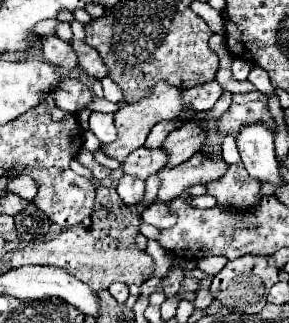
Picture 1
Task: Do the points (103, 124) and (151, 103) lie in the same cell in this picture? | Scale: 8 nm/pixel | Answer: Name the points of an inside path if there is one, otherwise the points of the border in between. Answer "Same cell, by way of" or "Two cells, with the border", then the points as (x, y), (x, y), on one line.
Two cells, with the border (101, 146), (110, 145), (117, 138), (117, 127), (115, 127), (114, 114)

